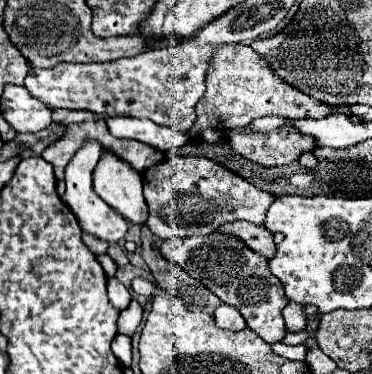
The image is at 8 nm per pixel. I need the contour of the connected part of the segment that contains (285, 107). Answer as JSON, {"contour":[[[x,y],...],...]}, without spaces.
{"contour":[[[244,44],[220,46],[210,56],[210,68],[206,70],[206,94],[196,104],[196,122],[186,136],[200,136],[202,130],[236,130],[248,126],[252,120],[262,116],[284,116],[284,118],[322,118],[330,114],[330,106],[286,86],[278,76],[270,72],[266,60]]]}

